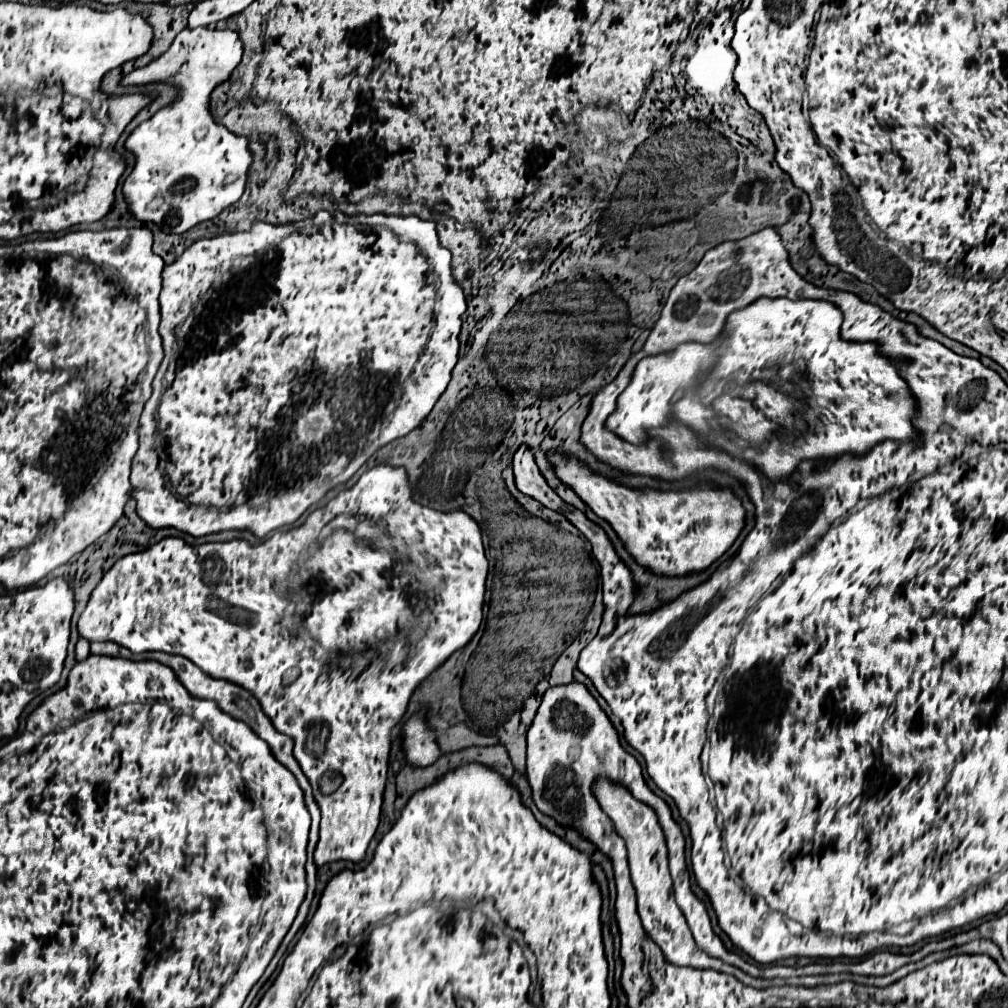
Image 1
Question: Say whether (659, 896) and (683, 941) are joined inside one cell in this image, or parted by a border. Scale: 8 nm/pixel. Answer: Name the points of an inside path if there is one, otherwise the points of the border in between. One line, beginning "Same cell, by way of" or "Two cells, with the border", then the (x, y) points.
Same cell, by way of (680, 929)

